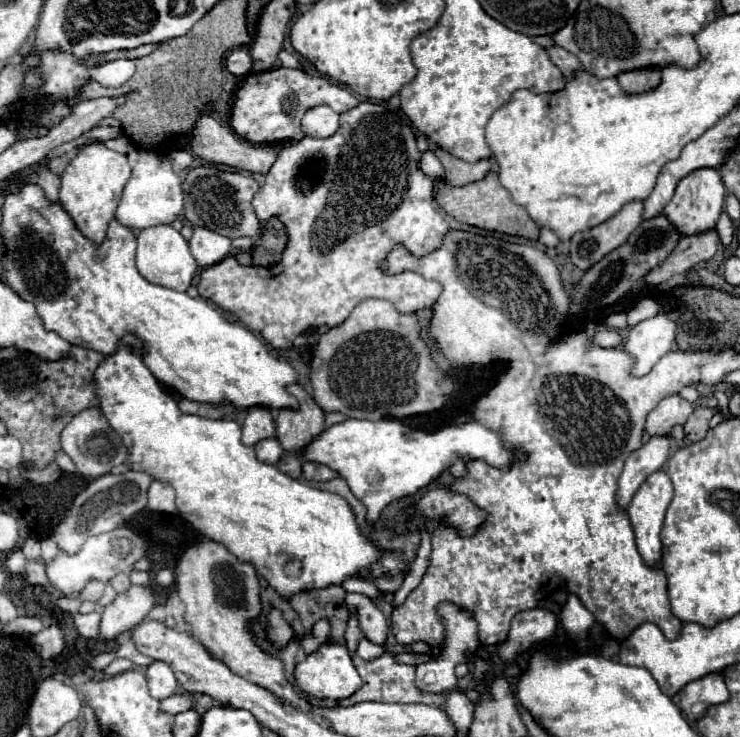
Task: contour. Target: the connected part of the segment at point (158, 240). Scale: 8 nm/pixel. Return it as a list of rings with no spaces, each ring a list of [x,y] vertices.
[[[155,225],[143,229],[137,235],[137,243],[137,269],[147,281],[175,291],[187,291],[197,271],[197,263],[187,247],[187,241],[181,237],[179,231],[175,231],[171,225]]]

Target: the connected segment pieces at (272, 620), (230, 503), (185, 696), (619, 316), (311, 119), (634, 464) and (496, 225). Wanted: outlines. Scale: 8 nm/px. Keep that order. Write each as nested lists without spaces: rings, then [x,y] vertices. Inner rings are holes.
[[[273,609],[269,613],[269,637],[271,637],[273,645],[279,649],[285,647],[295,637],[293,627],[283,619],[281,611],[277,611],[277,609]]]
[[[127,333],[121,337],[115,353],[107,355],[99,363],[93,373],[99,409],[127,447],[127,467],[133,471],[145,471],[157,481],[167,481],[177,493],[179,513],[201,513],[201,533],[205,537],[225,545],[241,561],[253,563],[257,573],[265,577],[283,599],[289,599],[299,591],[341,585],[345,577],[353,575],[379,577],[403,571],[405,559],[399,553],[379,551],[367,537],[361,535],[355,515],[343,497],[309,487],[297,479],[291,479],[289,475],[283,475],[275,465],[257,461],[253,447],[241,443],[241,427],[235,421],[205,419],[183,413],[177,401],[163,391],[165,387],[145,367],[143,349],[145,347],[141,339],[133,333]],[[289,555],[303,561],[303,573],[299,579],[291,579],[283,571]]]
[[[181,693],[181,695],[171,695],[171,697],[163,699],[161,707],[163,707],[163,711],[167,711],[171,715],[177,715],[177,713],[183,713],[183,711],[191,709],[193,701],[191,701],[189,693]]]
[[[619,311],[619,313],[609,313],[609,315],[607,315],[607,319],[605,319],[605,325],[607,325],[609,329],[619,331],[619,329],[627,327],[627,317],[625,317],[625,313],[623,313],[623,311]]]
[[[327,105],[311,107],[301,119],[301,129],[309,137],[331,137],[339,129],[339,115]]]
[[[663,435],[651,437],[641,449],[633,451],[627,457],[623,473],[619,477],[617,503],[621,507],[627,507],[635,491],[647,479],[647,475],[659,471],[667,461],[667,457],[669,457],[669,437],[663,437]]]
[[[489,173],[485,179],[475,181],[471,185],[463,185],[463,187],[451,187],[445,181],[437,181],[435,185],[437,185],[435,199],[455,221],[475,225],[487,231],[499,231],[499,233],[519,235],[519,237],[537,241],[539,227],[535,225],[535,221],[527,215],[523,207],[519,207],[517,203],[513,203],[513,199],[509,199],[509,191],[499,183],[497,173]]]

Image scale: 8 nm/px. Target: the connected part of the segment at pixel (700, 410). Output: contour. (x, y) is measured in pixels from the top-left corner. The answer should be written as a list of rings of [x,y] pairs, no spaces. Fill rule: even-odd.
[[[695,407],[691,417],[687,419],[685,423],[685,437],[691,441],[691,443],[697,443],[701,441],[707,431],[709,431],[709,419],[717,413],[719,409],[709,409],[709,407]]]

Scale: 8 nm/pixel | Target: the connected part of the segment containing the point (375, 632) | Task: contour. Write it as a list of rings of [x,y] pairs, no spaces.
[[[347,593],[347,607],[349,611],[357,613],[357,619],[365,637],[375,645],[383,645],[389,633],[389,625],[383,613],[373,605],[373,601],[359,593]]]

